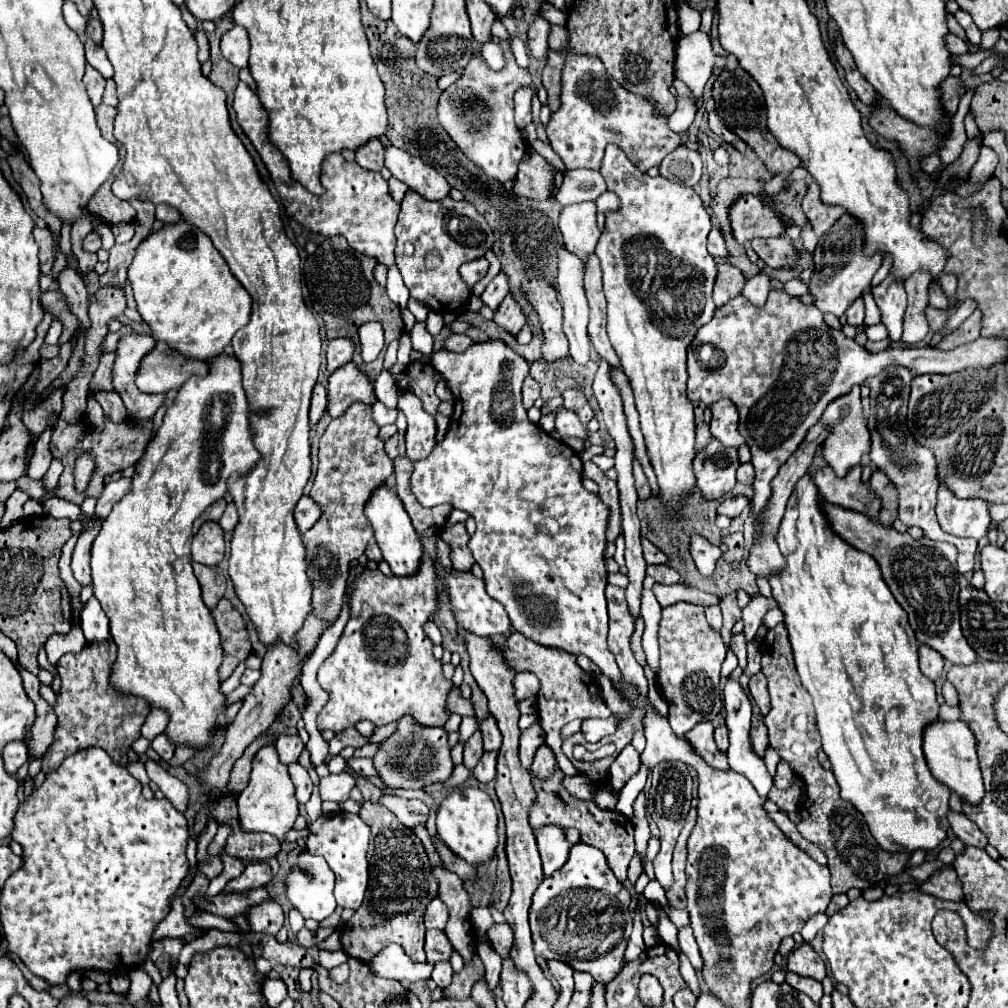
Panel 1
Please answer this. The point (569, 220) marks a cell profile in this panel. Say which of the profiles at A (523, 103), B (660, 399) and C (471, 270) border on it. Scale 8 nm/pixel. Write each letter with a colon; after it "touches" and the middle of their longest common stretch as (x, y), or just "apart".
A: apart
B: touches (597, 242)
C: apart

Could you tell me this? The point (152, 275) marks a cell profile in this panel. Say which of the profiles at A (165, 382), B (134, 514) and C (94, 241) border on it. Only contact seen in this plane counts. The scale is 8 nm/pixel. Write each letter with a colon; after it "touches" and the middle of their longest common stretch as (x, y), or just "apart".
A: touches (180, 352)
B: touches (217, 355)
C: apart

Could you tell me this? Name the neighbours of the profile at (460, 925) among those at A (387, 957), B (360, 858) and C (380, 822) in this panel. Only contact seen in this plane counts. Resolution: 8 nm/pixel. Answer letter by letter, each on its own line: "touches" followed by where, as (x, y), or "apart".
A: apart
B: apart
C: touches (427, 859)

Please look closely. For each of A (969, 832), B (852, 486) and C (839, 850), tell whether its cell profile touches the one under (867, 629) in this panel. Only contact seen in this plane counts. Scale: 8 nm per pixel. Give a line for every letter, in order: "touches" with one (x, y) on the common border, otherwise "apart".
A: touches (947, 820)
B: touches (816, 488)
C: touches (802, 685)

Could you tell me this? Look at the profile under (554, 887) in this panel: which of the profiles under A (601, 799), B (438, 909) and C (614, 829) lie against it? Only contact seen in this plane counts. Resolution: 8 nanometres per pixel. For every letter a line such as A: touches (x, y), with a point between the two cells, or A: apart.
A: apart
B: apart
C: touches (605, 857)

